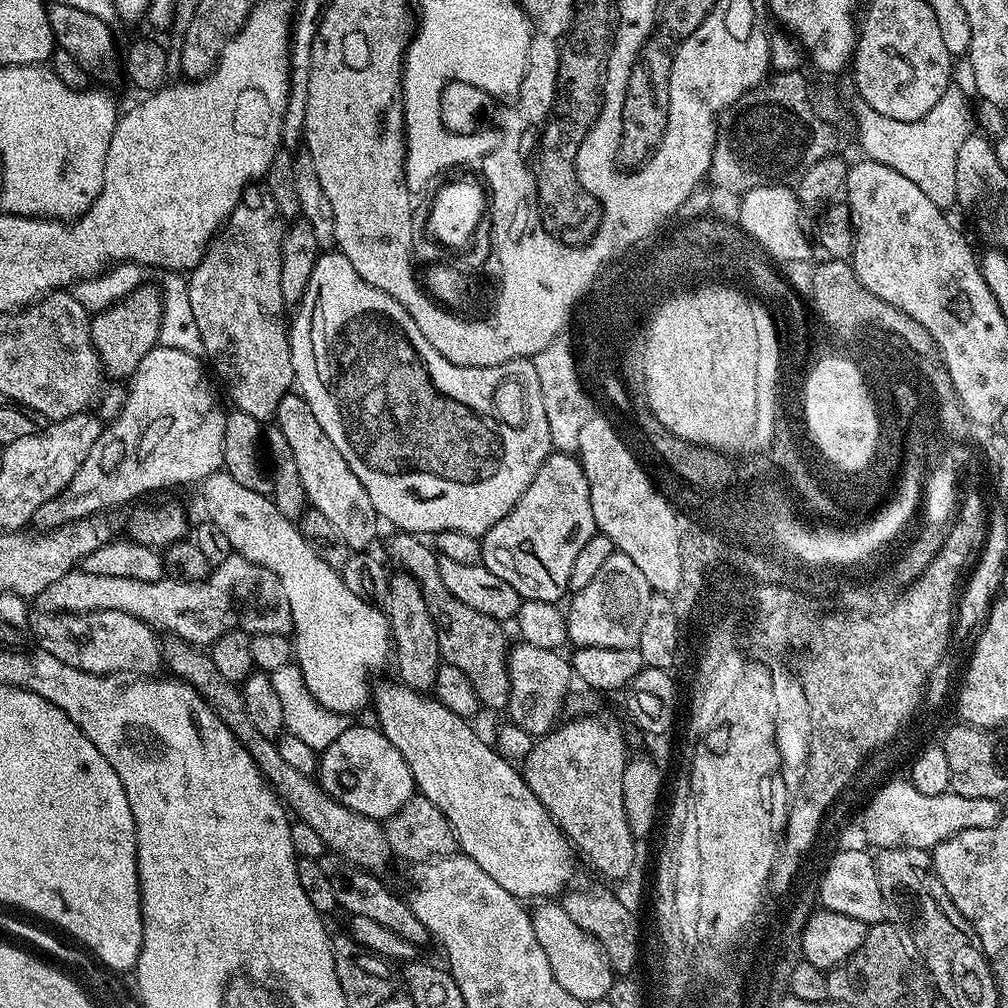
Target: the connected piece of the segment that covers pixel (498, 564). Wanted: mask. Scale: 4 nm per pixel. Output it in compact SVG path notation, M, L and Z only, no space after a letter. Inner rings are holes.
M553 451L544 459L538 474L534 474L530 486L526 486L522 498L518 498L518 502L510 510L510 514L506 514L506 518L499 520L489 532L484 533L480 541L480 559L484 567L490 570L490 574L498 574L498 578L504 579L505 582L510 582L510 586L514 586L514 590L518 590L521 600L537 600L538 602L554 604L563 601L564 595L566 595L565 597L569 595L568 583L570 582L570 570L574 566L574 558L578 558L578 553L581 552L582 546L586 546L586 542L590 542L590 538L597 535L597 532L598 529L594 522L594 510L590 506L590 486L586 482L584 468L575 455Z

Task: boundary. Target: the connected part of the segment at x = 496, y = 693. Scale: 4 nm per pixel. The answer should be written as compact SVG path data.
M399 530L391 533L388 540L388 556L403 571L418 582L422 594L426 598L426 606L430 606L430 614L438 630L440 655L443 663L458 666L466 678L470 678L470 686L478 694L481 705L487 708L507 709L510 698L510 674L508 673L508 650L510 639L504 633L505 625L486 614L478 614L478 610L470 610L466 602L458 602L450 590L446 590L446 582L442 582L442 570L438 570L440 557L436 555L431 543L423 544L419 535Z

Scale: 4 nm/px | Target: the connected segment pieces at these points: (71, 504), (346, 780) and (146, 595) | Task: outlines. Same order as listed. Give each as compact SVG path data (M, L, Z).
M157 346L154 350L150 350L150 354L146 354L146 358L142 358L142 362L138 362L138 366L136 367L135 372L132 373L130 377L130 383L132 383L132 389L128 392L128 397L124 400L124 405L120 408L120 413L117 414L116 417L112 420L112 425L105 427L103 431L101 431L100 437L98 438L98 442L93 446L93 448L90 450L90 454L86 454L86 462L82 462L82 466L78 466L78 474L74 474L74 478L70 478L70 482L66 486L66 490L62 490L59 492L58 495L56 495L54 498L50 498L50 502L42 502L42 506L38 506L38 510L34 510L34 514L32 515L32 522L31 527L36 530L51 530L54 528L57 528L58 526L62 526L63 524L69 524L70 522L74 522L75 520L86 520L90 516L95 516L97 514L108 514L111 513L111 508L120 508L123 506L123 504L131 505L133 502L131 500L136 500L139 498L139 496L144 496L147 494L147 492L156 492L159 490L159 488L172 488L175 486L175 484L196 484L199 485L202 481L207 478L210 474L214 474L215 472L221 471L224 467L224 455L222 454L222 438L224 437L224 418L226 415L226 408L223 408L222 405L220 405L220 400L218 397L216 397L216 392L214 389L212 389L213 381L210 379L209 373L206 371L204 373L205 365L202 363L201 357L195 356L194 354L186 354L186 350L174 350L170 346Z
M350 726L342 734L338 734L335 742L325 748L318 756L318 783L326 794L338 801L342 806L354 810L371 820L386 821L402 806L406 806L408 799L416 792L416 783L412 781L410 766L406 766L406 758L394 750L394 742L380 733L379 727L356 728Z
M235 554L228 556L226 562L215 565L209 571L208 577L198 584L187 584L184 580L171 578L138 582L134 578L109 578L103 574L86 574L82 570L73 570L62 574L58 582L46 586L42 594L34 597L34 604L41 612L125 612L151 624L153 629L165 628L165 633L180 637L193 646L210 646L227 632L288 636L293 631L292 611L286 598L284 581L271 567L255 564Z

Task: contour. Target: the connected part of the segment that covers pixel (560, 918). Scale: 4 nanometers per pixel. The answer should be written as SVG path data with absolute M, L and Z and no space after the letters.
M540 902L531 913L534 934L538 934L538 942L546 950L550 958L550 970L554 970L554 978L562 982L565 990L570 990L574 998L591 1002L607 997L614 979L614 973L602 946L597 940L586 935L566 914L563 903Z

